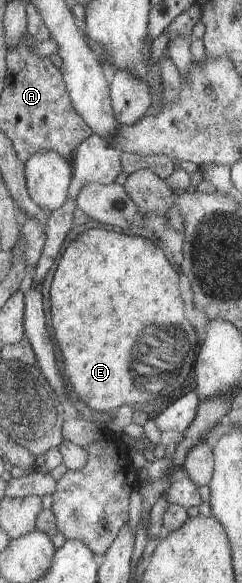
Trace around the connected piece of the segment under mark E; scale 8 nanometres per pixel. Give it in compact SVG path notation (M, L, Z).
M89 229L65 248L49 290L51 326L63 354L64 381L72 386L92 414L112 411L123 404L151 402L160 395L171 394L191 374L191 362L196 362L197 337L185 317L177 272L177 266L171 265L163 249L149 239L127 235L127 232Z

